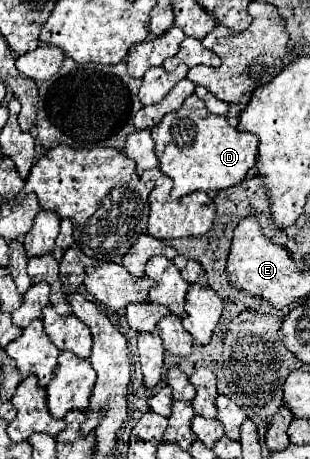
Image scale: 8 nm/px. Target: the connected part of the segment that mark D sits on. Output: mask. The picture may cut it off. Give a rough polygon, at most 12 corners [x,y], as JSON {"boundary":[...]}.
{"boundary":[[197,95],[151,129],[173,199],[241,183],[255,135]]}

